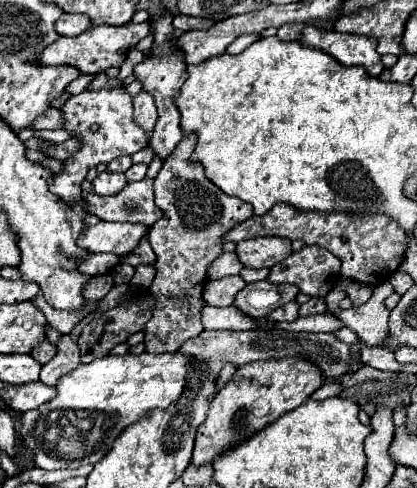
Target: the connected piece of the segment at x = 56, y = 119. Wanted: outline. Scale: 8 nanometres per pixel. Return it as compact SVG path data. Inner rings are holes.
M46 109L42 115L38 115L34 119L34 125L30 125L30 129L60 129L62 123L62 115L58 113L58 109Z

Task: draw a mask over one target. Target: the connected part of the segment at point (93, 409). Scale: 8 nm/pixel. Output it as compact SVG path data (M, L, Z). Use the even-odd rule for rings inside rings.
M140 353L140 355L106 355L88 365L78 365L74 373L58 379L56 397L38 409L22 413L20 419L20 443L34 453L34 463L40 469L76 469L82 465L98 463L108 451L114 439L132 423L142 419L150 409L166 409L186 389L190 359L182 353Z

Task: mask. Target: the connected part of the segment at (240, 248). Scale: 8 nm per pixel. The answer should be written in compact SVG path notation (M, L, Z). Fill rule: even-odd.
M256 237L236 245L236 253L244 267L274 267L292 253L290 239L282 237Z

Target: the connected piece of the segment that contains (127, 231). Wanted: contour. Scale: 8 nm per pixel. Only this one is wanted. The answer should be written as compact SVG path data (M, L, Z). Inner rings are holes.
M96 223L88 227L82 237L78 237L78 245L90 253L114 253L114 255L128 255L138 241L148 233L144 225L132 223Z

